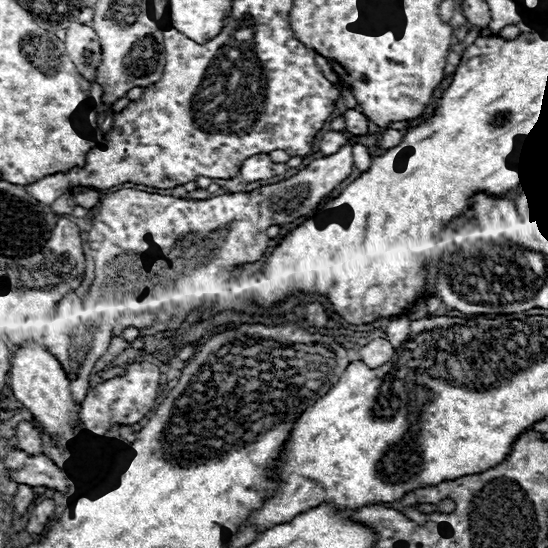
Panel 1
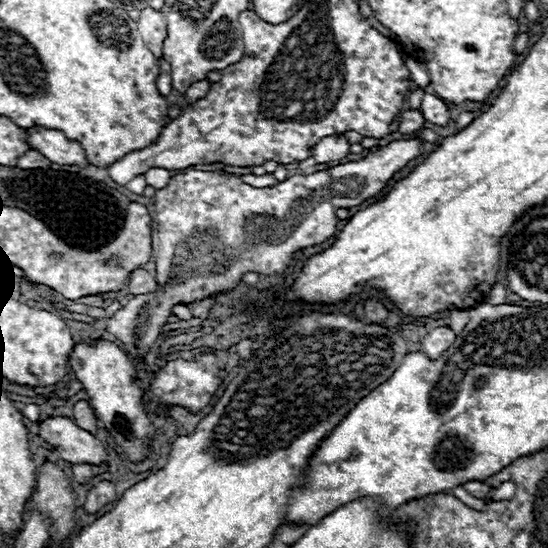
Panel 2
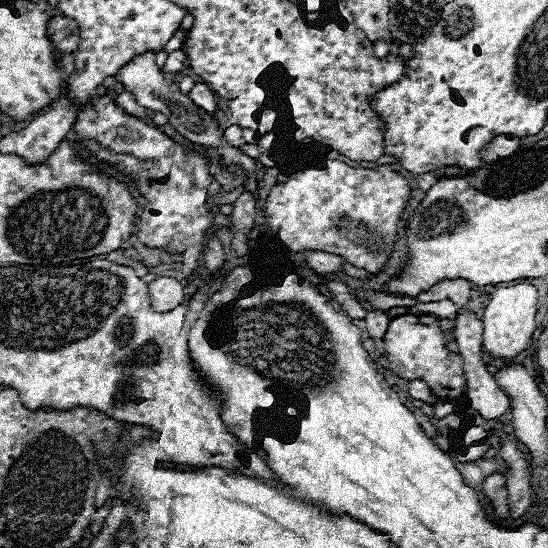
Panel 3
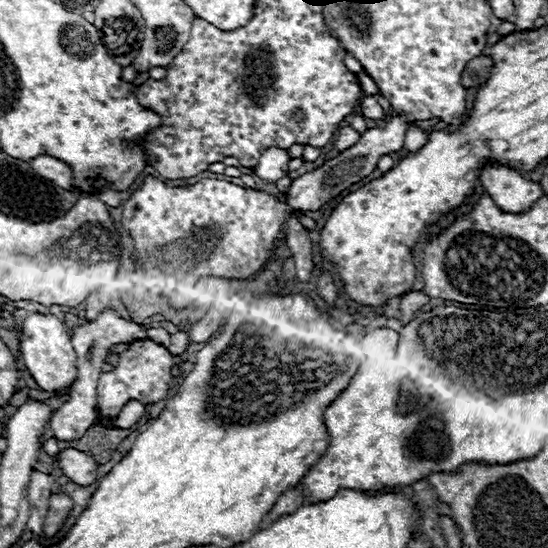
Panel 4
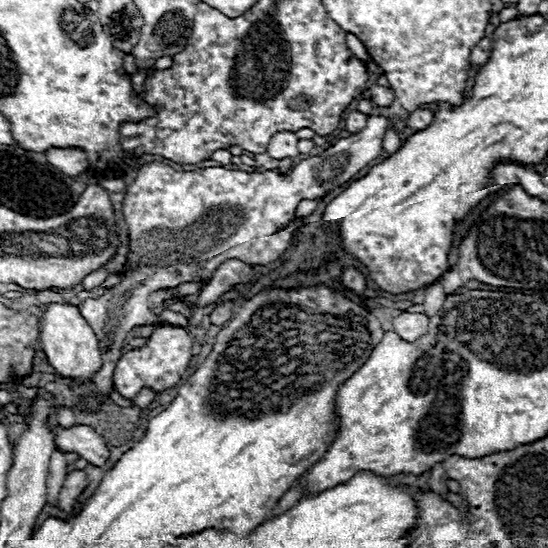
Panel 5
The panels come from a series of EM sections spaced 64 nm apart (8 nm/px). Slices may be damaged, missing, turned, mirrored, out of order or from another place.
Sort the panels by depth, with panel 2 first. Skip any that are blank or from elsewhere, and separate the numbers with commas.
2, 1, 5, 4, 3

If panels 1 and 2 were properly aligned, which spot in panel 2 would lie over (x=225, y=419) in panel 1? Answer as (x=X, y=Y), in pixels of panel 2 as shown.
(x=285, y=404)

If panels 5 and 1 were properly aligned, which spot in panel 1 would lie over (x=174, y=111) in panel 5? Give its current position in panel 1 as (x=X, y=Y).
(x=144, y=139)

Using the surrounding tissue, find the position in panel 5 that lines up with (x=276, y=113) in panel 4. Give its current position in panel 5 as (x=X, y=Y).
(x=282, y=100)

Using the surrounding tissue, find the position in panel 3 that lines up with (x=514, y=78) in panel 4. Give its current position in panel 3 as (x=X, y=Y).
(x=30, y=35)

